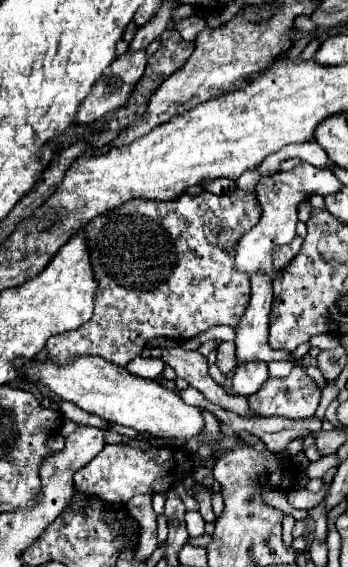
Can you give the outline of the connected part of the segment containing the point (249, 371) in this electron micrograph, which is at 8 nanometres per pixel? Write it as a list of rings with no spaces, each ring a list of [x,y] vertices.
[[[252,362],[252,366],[240,366],[240,370],[234,372],[234,380],[232,380],[234,394],[250,396],[260,390],[260,386],[266,382],[266,378],[268,378],[268,368],[264,362],[262,364]]]

